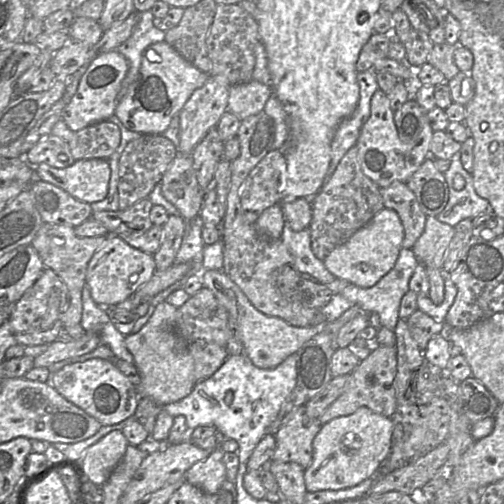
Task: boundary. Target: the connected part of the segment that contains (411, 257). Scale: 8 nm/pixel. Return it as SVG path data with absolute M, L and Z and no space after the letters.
M402 247L393 268L374 286L362 288L349 284L341 293L350 302L351 306L357 305L361 312L364 313L376 313L380 318L382 326L394 331L397 322L400 319L399 309L401 300L410 290L409 282L418 263L419 261L413 250L411 248Z

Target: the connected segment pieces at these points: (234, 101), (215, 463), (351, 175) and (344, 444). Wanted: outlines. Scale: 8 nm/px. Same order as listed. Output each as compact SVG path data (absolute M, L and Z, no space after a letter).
M254 79L230 85L227 110L243 120L263 111L271 95L270 86Z
M216 449L202 461L193 464L184 474L185 482L200 488L205 494L216 493L227 480L224 452Z
M356 145L351 147L312 202L313 215L309 228L313 254L324 261L333 249L345 243L384 207L380 187L363 173L358 148Z
M360 407L351 415L340 416L322 425L313 441L313 458L305 469L307 492L341 490L374 478L391 451L392 418Z

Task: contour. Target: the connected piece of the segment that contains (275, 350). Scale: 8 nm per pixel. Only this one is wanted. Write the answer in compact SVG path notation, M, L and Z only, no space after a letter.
M203 270L201 277L203 286L214 294L228 312L229 318L235 319L237 322L243 343L243 352L259 368L271 369L278 366L287 357L297 353L319 331L320 326L292 326L281 318L268 316L260 312L223 270Z

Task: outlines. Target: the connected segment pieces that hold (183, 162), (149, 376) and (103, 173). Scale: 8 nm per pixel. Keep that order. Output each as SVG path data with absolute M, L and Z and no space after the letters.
M178 153L160 182L161 191L186 221L199 218L206 191L198 183L191 155Z
M166 301L159 303L147 323L135 334L125 336L124 342L134 358L140 376L136 387L139 397L147 397L161 406L177 402L190 394L195 386L194 360L185 343L175 333L178 308Z
M104 159L77 160L71 166L63 169L57 169L47 164L36 165L33 169L35 169L37 180L53 184L82 202L92 204L102 201L109 191L110 167L108 161Z

